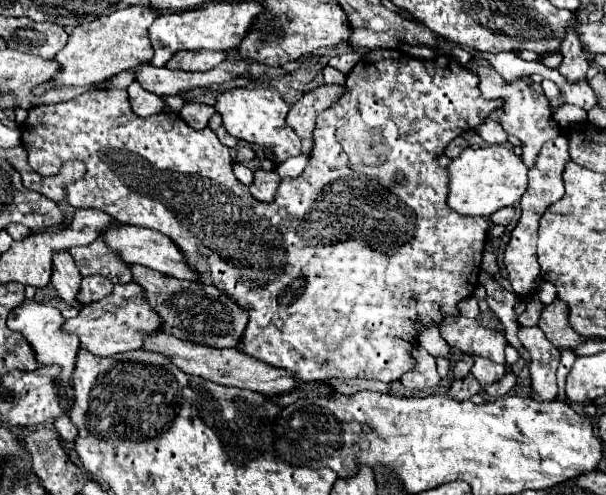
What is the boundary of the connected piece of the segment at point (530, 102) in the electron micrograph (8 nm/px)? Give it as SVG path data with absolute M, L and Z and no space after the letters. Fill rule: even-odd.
M476 57L470 59L470 71L474 71L480 77L480 91L484 97L498 97L504 101L504 105L502 105L504 115L500 117L500 125L506 133L512 133L514 137L518 137L518 141L522 143L522 159L524 159L526 167L532 167L540 147L548 139L554 139L560 135L560 127L550 115L548 99L544 97L540 83L534 83L530 77L504 81L486 59L476 59Z

